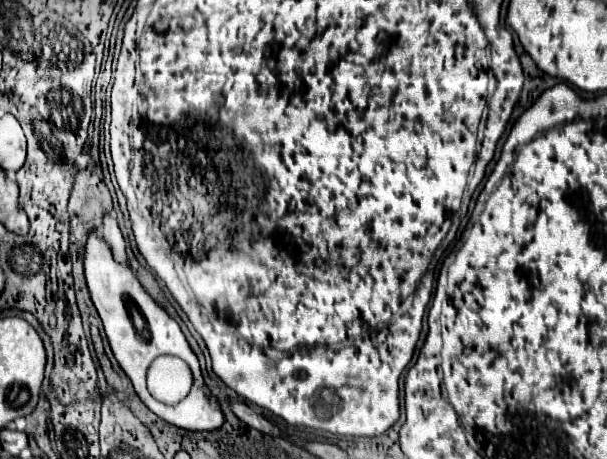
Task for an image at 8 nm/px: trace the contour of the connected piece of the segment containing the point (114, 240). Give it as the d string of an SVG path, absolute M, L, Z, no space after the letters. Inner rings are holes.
M107 213L105 219L103 219L103 229L101 229L103 237L109 241L109 245L113 247L113 253L117 257L117 261L125 261L125 239L123 239L123 233L119 229L119 223L117 223L117 217L115 213Z

